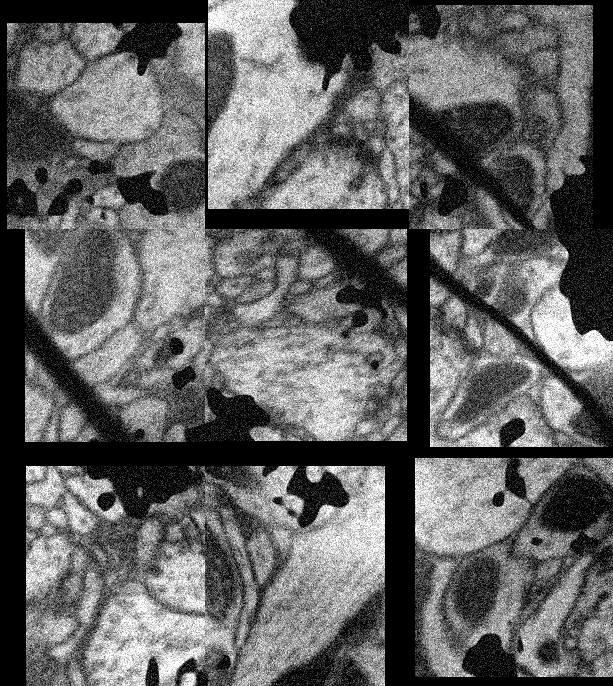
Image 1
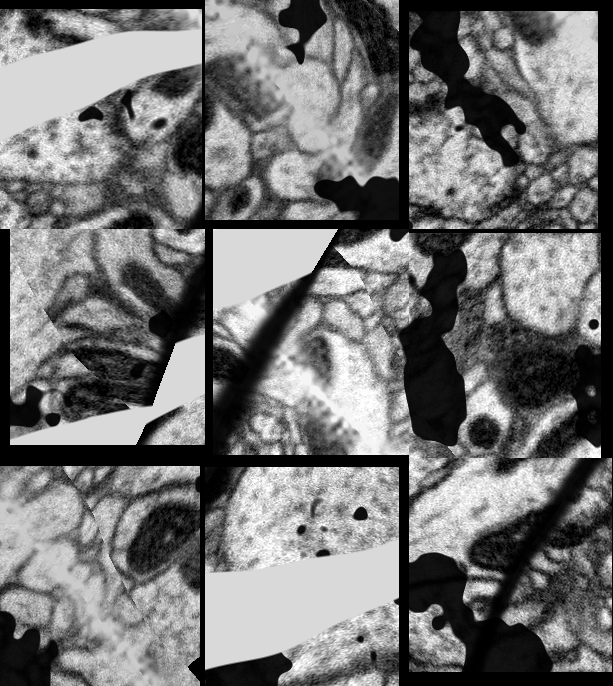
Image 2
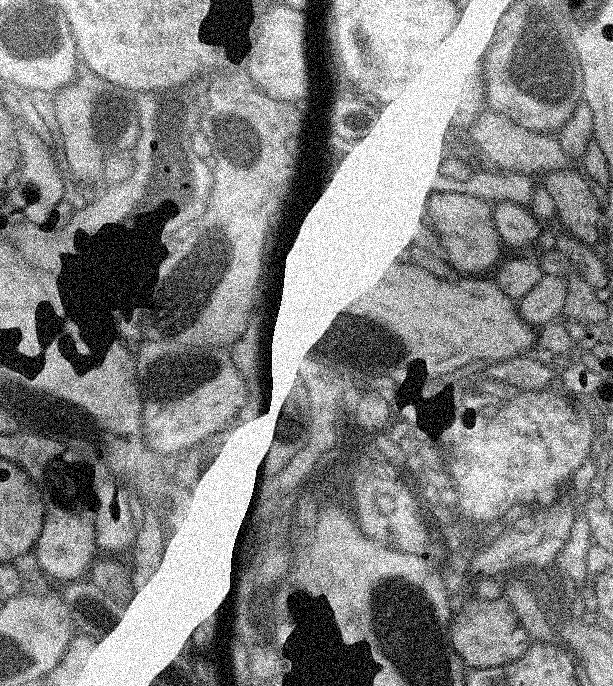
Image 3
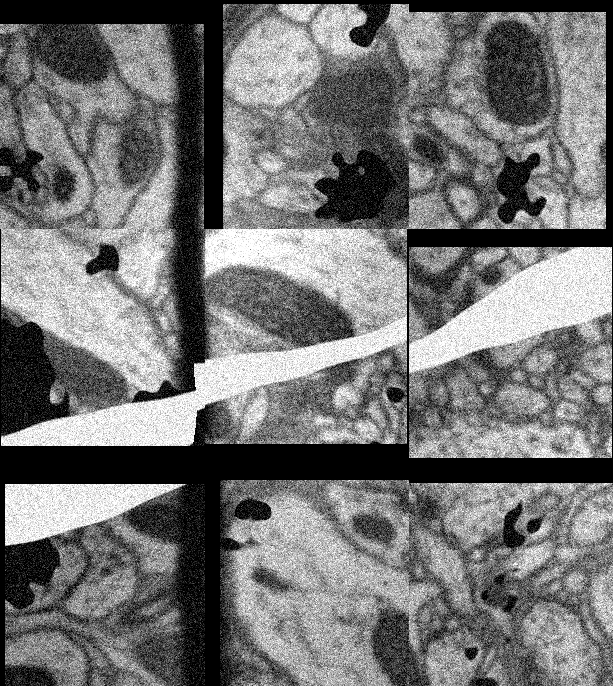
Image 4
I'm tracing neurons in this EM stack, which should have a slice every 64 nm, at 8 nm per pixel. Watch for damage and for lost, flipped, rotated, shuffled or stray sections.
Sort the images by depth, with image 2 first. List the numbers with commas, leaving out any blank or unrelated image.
2, 3, 1, 4

